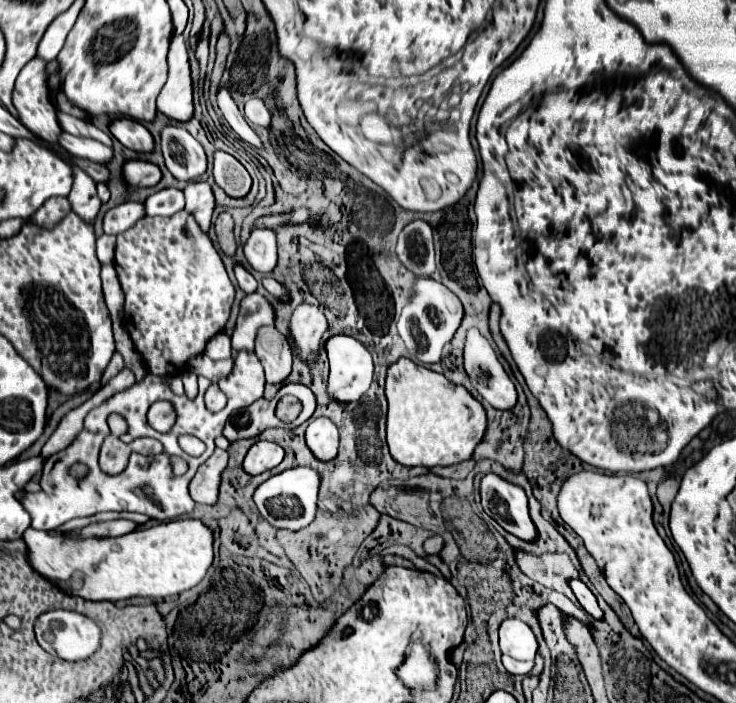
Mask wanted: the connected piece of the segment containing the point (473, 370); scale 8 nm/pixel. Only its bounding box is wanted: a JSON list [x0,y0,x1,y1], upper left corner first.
[465,328,517,408]

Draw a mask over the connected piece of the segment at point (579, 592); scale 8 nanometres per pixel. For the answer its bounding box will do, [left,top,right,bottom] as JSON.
[571,580,603,620]

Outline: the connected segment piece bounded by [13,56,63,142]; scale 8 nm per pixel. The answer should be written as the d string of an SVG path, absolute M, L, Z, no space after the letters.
M35 56L29 60L17 76L13 90L13 104L23 120L23 124L47 142L57 142L63 128L57 118L57 110L49 98L47 88L47 62Z

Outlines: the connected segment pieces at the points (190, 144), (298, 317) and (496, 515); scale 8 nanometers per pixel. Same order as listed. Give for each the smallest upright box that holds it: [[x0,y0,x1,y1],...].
[[161,124,207,182],[291,304,327,360],[481,474,537,542]]

